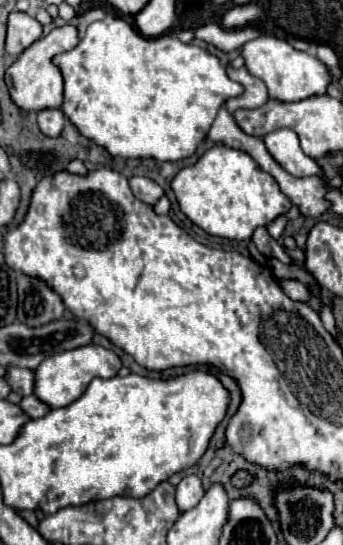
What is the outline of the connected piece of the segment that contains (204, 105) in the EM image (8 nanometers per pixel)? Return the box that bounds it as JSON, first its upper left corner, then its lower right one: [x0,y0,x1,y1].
[54,18,244,162]

